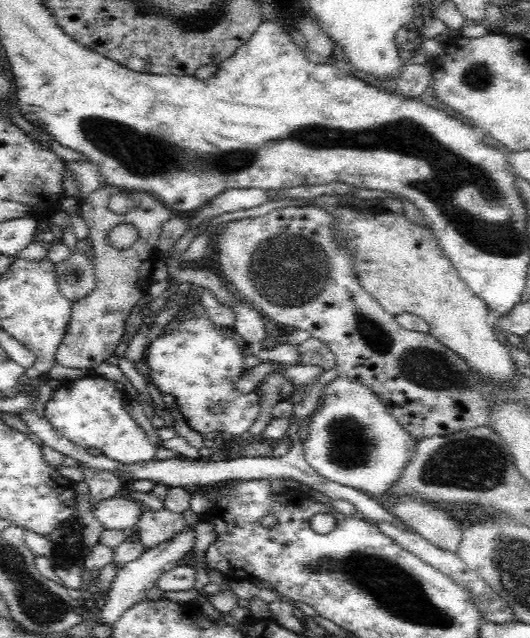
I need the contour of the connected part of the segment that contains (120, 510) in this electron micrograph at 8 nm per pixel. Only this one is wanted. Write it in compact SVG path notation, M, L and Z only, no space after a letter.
M119 495L96 502L91 510L105 530L124 530L137 524L144 507L137 500Z

